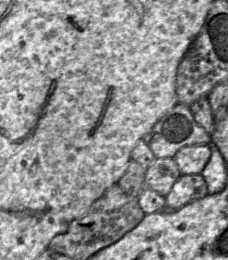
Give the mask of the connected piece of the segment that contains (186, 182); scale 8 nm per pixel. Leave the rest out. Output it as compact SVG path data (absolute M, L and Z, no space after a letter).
M182 174L166 195L165 209L176 210L207 195L208 187L202 174Z

